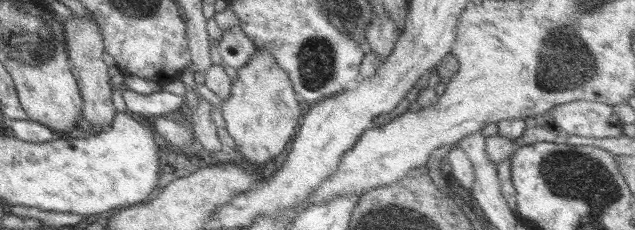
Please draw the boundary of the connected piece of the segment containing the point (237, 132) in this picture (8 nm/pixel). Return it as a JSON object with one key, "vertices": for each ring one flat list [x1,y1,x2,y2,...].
{"vertices":[[255,49,251,58,236,71,236,79,231,80,230,93,218,108,224,122,223,127,234,141,233,148,240,153,240,162,255,168,255,165,276,157,286,147,286,143,295,134,301,107,286,73,276,65,274,58,266,50]]}

